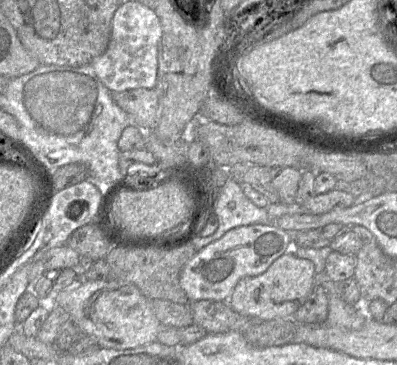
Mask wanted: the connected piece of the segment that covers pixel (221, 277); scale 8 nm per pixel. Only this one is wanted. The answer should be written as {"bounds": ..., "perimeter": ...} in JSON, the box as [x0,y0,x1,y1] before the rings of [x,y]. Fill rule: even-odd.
{"bounds":[179,224,293,301],"perimeter":[[[251,224],[228,230],[221,238],[198,251],[182,268],[179,284],[189,301],[227,301],[238,283],[247,276],[266,271],[282,256],[293,235],[275,224]]]}

